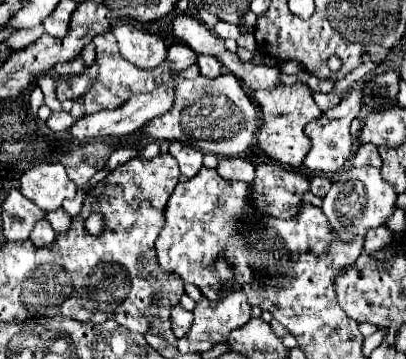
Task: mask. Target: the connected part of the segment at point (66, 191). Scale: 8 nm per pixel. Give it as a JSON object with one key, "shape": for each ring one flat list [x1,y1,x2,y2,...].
{"shape":[[41,163,41,165,35,165,31,169,27,169,23,175,21,175,21,193,33,201,37,207,41,207,45,213,49,211,57,211,61,207,61,203,65,199,75,199,75,193,77,193,77,185,69,179,65,167,61,163]]}

